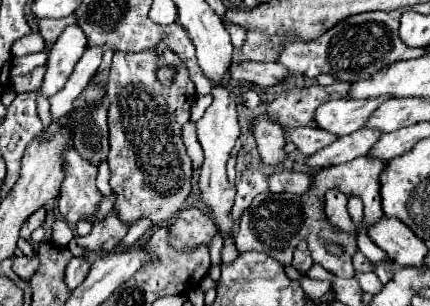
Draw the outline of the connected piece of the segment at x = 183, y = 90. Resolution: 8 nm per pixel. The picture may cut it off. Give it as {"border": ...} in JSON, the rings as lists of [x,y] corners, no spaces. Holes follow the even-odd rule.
{"border":[[[152,49],[138,53],[114,53],[106,99],[110,127],[110,185],[118,195],[114,203],[114,213],[120,221],[128,225],[134,225],[140,219],[150,219],[152,225],[162,225],[182,209],[184,199],[190,195],[192,187],[192,161],[182,143],[182,125],[190,121],[190,107],[196,101],[194,83],[186,73],[186,65],[182,65],[180,57],[170,49],[164,49],[162,55],[156,55],[156,51]],[[166,65],[172,65],[176,69],[170,85],[162,85],[156,79],[158,69]]]}

